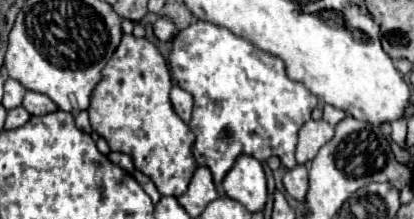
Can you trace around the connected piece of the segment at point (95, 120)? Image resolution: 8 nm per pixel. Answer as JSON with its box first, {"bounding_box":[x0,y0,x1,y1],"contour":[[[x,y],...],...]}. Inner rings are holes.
{"bounding_box":[87,34,197,196],"contour":[[[125,34],[113,58],[103,68],[103,80],[97,84],[87,112],[91,118],[91,128],[107,140],[113,152],[129,154],[135,168],[147,174],[163,196],[181,196],[187,190],[191,176],[197,168],[197,162],[193,162],[193,152],[191,152],[195,134],[173,110],[171,100],[169,100],[171,86],[173,86],[171,72],[169,72],[165,58],[159,54],[159,50],[147,38],[135,38],[135,36]]]}

